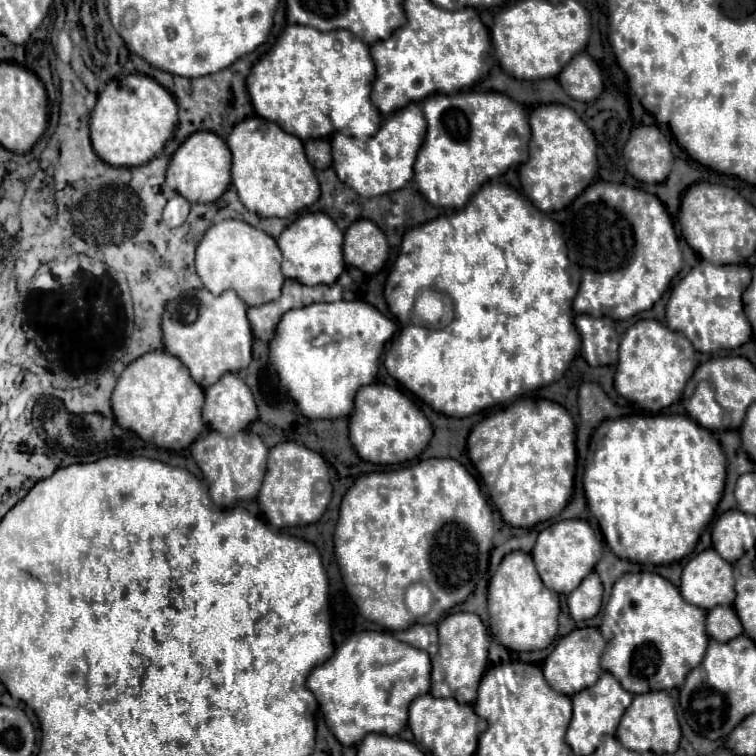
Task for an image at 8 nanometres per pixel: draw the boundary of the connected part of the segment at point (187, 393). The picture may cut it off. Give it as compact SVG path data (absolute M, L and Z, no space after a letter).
M151 351L135 359L121 373L113 395L111 407L119 427L137 433L143 441L163 449L187 449L203 431L203 389L189 377L189 369L177 357L165 351Z

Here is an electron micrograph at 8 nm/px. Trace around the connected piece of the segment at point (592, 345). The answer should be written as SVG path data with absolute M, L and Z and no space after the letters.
M577 315L575 317L575 327L581 335L581 355L589 365L615 365L617 363L617 345L619 345L619 337L611 325L613 321L607 317L591 317L591 315Z

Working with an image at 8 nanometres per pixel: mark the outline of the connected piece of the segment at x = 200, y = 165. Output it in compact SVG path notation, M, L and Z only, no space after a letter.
M197 131L185 139L185 143L175 151L169 169L167 185L175 189L189 203L213 203L217 201L231 183L231 153L225 141L211 131Z

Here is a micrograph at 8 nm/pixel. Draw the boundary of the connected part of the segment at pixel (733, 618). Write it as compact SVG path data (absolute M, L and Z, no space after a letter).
M715 607L707 613L707 633L717 641L731 641L743 633L743 625L733 607Z

